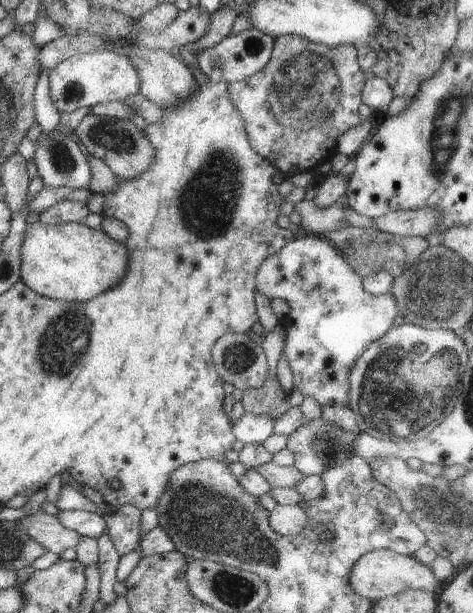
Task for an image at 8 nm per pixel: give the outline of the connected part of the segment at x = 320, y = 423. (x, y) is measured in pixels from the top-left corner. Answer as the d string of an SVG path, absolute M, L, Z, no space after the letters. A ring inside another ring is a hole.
M322 417L311 419L301 425L299 429L295 429L293 433L288 435L287 449L295 455L294 466L305 476L321 475L323 471L327 471L333 465L343 463L345 459L351 459L351 445L353 439L357 435L351 431L347 431L337 424L326 423Z

